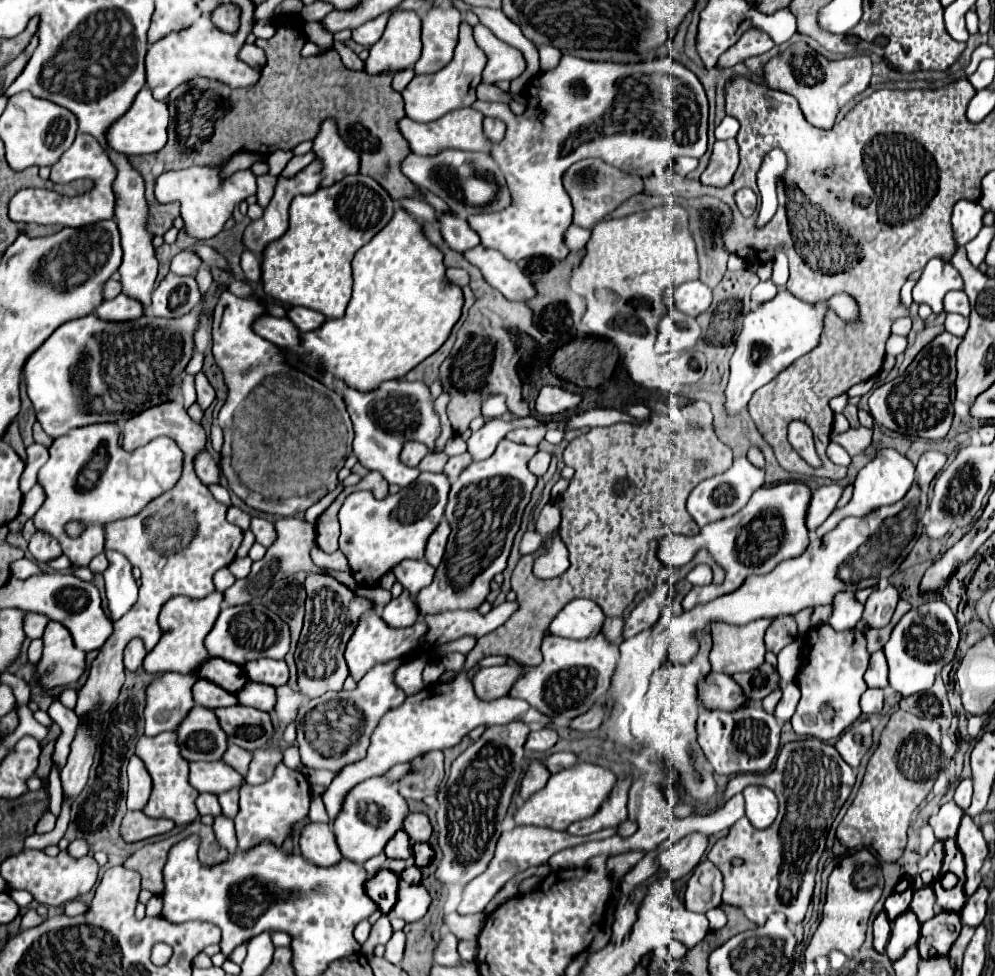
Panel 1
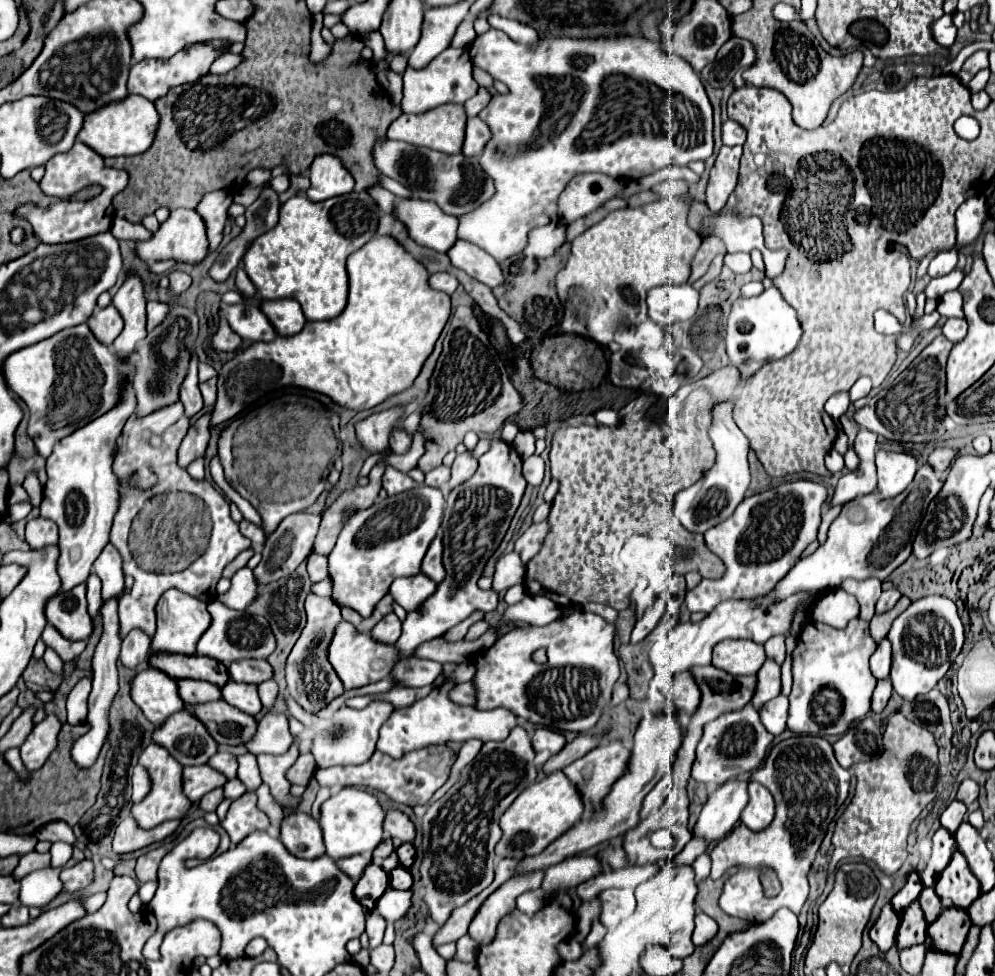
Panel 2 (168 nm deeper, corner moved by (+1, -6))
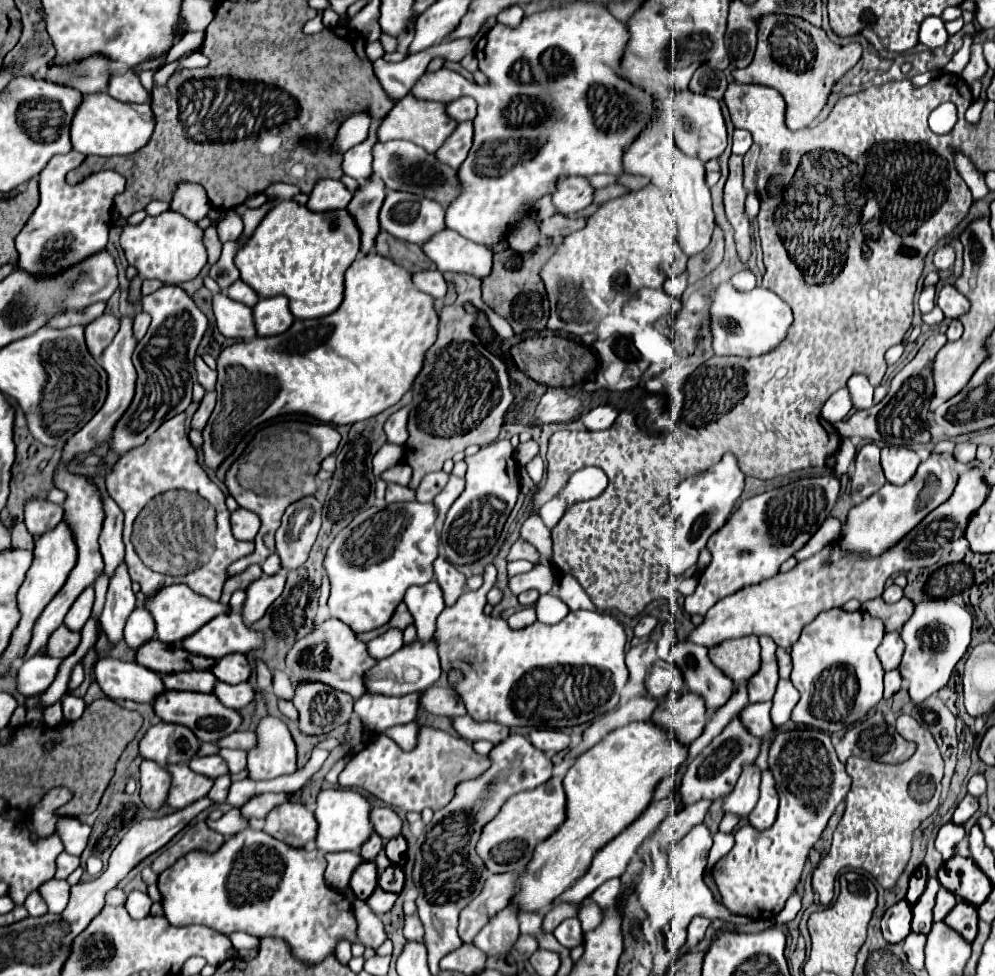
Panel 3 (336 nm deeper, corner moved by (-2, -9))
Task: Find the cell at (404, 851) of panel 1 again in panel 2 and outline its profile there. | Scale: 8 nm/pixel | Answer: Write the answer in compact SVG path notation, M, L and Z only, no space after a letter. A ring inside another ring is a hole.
M389 838L381 840L381 844L379 844L379 846L373 850L373 862L387 858L387 856L389 856L393 850L395 850L395 846L393 846L393 842L391 842Z

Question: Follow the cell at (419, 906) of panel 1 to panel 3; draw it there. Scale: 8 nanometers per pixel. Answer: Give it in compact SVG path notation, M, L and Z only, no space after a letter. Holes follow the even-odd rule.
M378 887L366 903L368 903L368 907L370 907L376 915L384 915L384 913L388 913L388 911L394 907L396 899L398 899L396 893L386 893L386 891L382 891L382 889Z

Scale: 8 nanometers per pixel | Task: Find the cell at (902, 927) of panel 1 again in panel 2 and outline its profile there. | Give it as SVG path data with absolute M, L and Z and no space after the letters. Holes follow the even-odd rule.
M915 900L901 914L901 926L897 932L897 946L907 948L913 944L923 944L927 940L927 926L929 924L921 912L919 900Z

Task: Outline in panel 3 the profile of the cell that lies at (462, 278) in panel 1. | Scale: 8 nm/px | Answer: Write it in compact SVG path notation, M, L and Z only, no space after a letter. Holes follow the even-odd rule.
M422 271L422 273L416 273L414 275L414 285L420 291L424 291L424 293L436 297L436 299L442 299L448 293L448 285L446 285L446 281L444 281L440 271Z

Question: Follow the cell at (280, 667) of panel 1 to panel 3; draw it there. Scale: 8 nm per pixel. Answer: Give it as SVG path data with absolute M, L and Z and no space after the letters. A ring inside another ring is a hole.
M236 653L236 655L226 655L224 659L218 659L218 661L216 661L216 667L214 667L212 671L214 671L214 675L216 675L220 681L230 683L230 685L248 681L248 679L250 679L250 673L252 673L248 659L246 659L244 655L240 655L240 653Z

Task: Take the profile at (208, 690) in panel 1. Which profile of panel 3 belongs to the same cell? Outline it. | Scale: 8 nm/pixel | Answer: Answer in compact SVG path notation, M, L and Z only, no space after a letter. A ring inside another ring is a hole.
M184 671L180 675L164 675L166 689L174 691L198 691L198 693L214 693L218 679L210 671Z

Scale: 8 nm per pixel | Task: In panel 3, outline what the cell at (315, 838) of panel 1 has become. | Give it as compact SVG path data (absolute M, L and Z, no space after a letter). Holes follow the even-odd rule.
M288 801L268 813L264 831L290 847L308 847L316 841L318 823L314 813L310 813L304 805Z

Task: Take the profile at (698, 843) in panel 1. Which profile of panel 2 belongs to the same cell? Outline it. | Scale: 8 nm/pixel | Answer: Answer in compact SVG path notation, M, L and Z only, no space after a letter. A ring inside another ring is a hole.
M739 780L725 782L705 802L693 834L703 836L711 844L715 844L719 838L723 838L727 832L735 828L747 802L749 802L747 782Z

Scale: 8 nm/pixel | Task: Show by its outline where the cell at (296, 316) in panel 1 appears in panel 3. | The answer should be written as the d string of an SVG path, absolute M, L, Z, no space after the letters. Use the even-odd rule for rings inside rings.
M284 295L272 297L272 299L260 299L252 311L254 311L256 329L260 337L280 335L288 331L288 327L294 321L288 305L288 297L284 299Z

